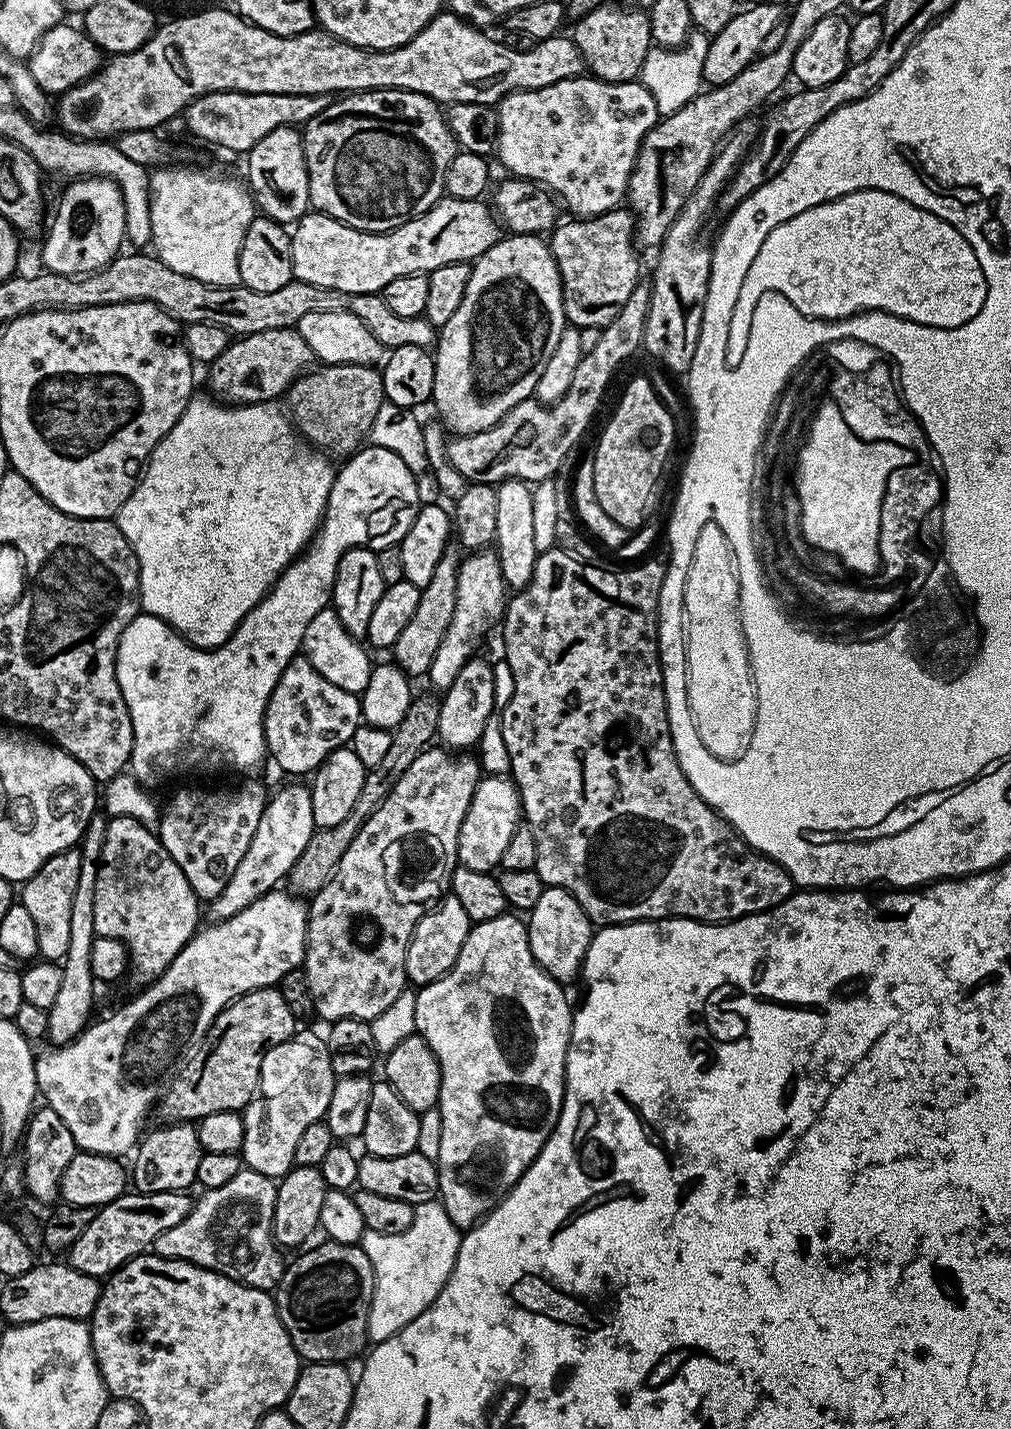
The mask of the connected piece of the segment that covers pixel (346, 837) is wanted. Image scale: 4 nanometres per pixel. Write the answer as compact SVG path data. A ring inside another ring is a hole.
M417 695L413 699L410 710L406 710L406 718L402 718L402 722L398 722L398 726L391 729L390 747L388 747L386 755L379 760L378 766L365 771L362 794L358 794L358 802L354 802L354 810L350 810L350 814L346 814L346 818L342 818L342 822L338 822L338 826L317 828L312 833L310 842L306 842L306 850L302 850L298 862L294 862L294 866L286 877L287 887L293 893L308 898L320 892L322 886L328 884L329 878L336 873L338 862L342 862L342 854L346 854L350 842L354 842L354 838L366 822L366 818L370 818L370 814L374 814L374 810L378 810L378 806L386 798L386 794L390 794L390 790L394 790L398 778L402 778L402 774L406 774L406 770L414 763L414 758L418 758L418 754L422 754L425 748L437 739L440 700L435 695L432 696Z

